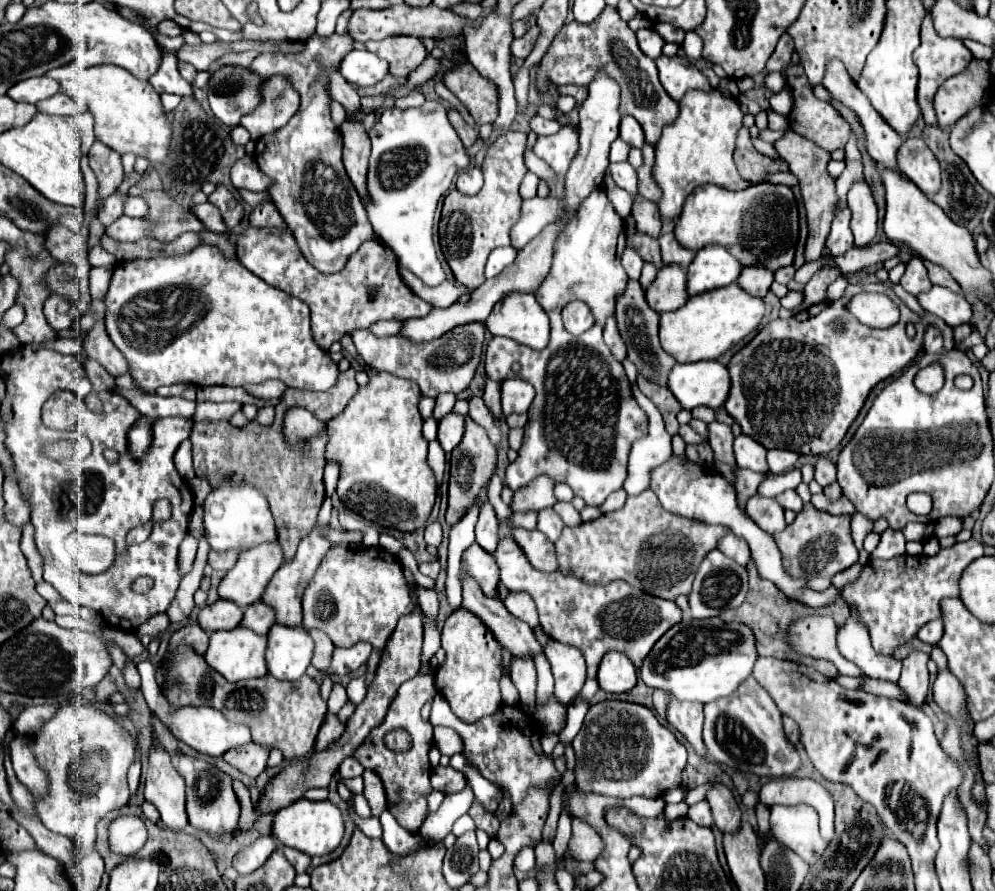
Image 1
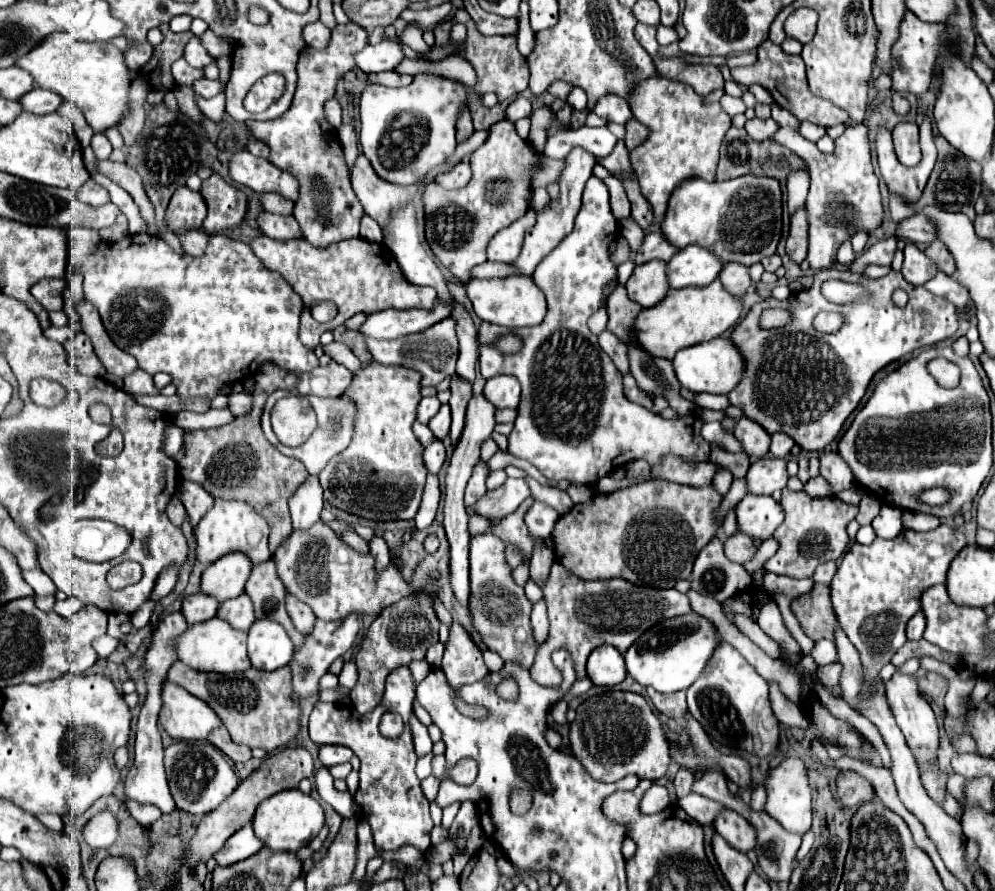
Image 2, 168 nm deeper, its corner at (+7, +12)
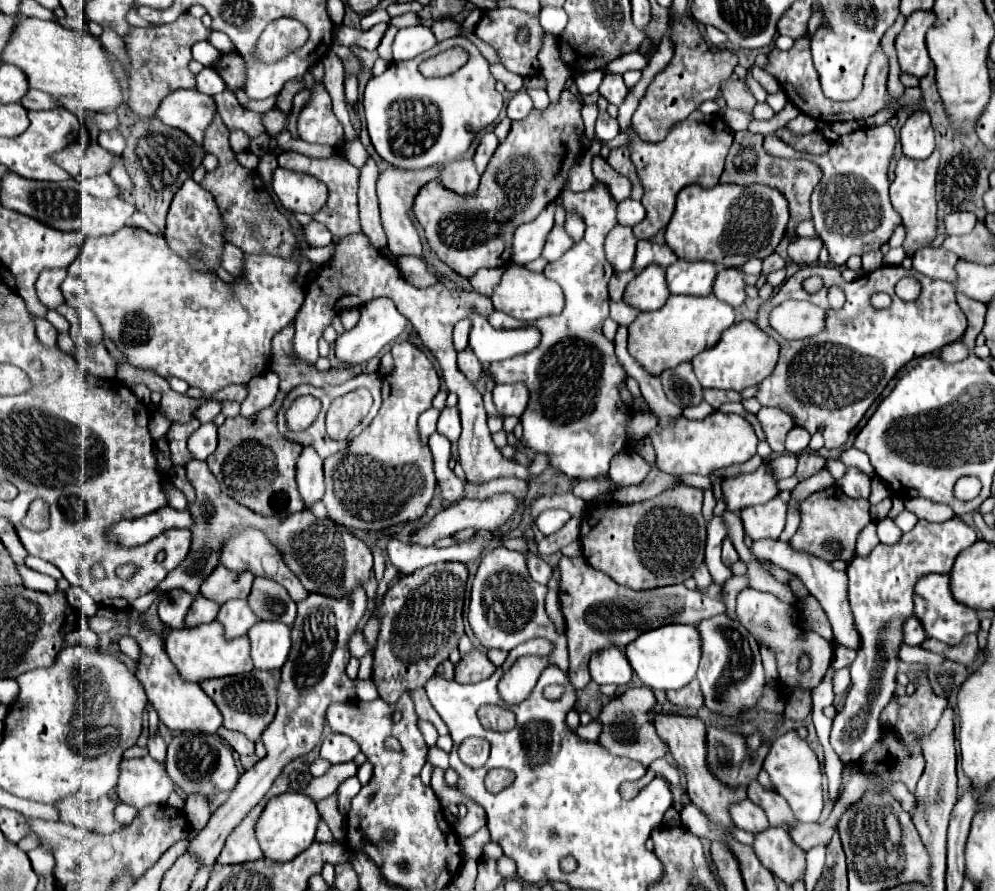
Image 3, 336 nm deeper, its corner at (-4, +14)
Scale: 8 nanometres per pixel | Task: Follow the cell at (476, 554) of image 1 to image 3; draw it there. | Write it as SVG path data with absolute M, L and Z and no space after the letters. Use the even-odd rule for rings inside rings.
M505 546L489 550L481 558L469 604L469 624L481 646L485 646L487 650L499 648L509 652L517 644L523 644L531 638L547 638L553 644L551 662L557 664L563 672L567 672L567 640L565 636L559 636L555 632L555 626L545 612L545 594L547 586L541 586L531 580L523 554L513 552Z

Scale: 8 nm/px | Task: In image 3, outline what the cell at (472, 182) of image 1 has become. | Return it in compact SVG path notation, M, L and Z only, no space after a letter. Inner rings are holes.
M457 160L441 170L439 184L455 194L473 194L479 186L479 172L473 160Z

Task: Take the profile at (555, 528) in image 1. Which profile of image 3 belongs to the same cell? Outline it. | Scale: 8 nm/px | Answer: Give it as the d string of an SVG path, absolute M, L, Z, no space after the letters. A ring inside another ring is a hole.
M555 508L555 510L545 510L545 512L541 512L539 518L535 520L535 524L537 524L537 528L539 528L545 536L551 536L551 534L555 534L557 530L561 530L561 528L569 522L569 518L571 518L571 514L569 514L567 510Z

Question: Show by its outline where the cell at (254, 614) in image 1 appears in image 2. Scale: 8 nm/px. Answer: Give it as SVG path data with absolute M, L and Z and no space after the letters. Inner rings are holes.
M240 594L234 600L222 602L220 608L218 608L218 618L224 618L236 630L248 630L254 624L254 620L256 620L250 596L248 594Z

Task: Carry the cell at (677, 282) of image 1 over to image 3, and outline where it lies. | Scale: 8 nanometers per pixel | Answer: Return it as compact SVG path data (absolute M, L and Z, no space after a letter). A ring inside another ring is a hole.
M657 264L647 266L641 274L637 274L623 294L625 304L637 308L639 312L659 310L669 298L669 288L665 284L665 270Z

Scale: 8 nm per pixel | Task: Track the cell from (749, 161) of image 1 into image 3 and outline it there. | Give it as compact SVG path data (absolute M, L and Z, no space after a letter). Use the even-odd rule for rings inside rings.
M747 130L743 132L735 132L735 140L733 146L727 154L727 162L725 162L725 172L721 174L721 182L723 184L765 184L771 188L777 188L789 202L789 224L785 234L789 236L789 240L797 240L797 224L803 220L811 218L811 210L809 210L809 196L813 192L813 188L817 186L817 182L821 180L821 170L807 162L807 160L781 160L781 158L773 158L763 150L763 136L761 134L751 134Z

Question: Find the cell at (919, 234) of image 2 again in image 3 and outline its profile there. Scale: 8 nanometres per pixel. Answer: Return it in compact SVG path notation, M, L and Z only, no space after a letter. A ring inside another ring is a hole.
M951 212L945 216L945 230L949 234L967 234L977 224L977 216L973 212Z

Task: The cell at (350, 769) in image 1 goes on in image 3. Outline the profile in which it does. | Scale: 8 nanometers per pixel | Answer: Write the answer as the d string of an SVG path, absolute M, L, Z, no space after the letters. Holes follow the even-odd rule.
M327 734L327 738L321 744L321 756L329 760L331 764L341 764L341 762L351 762L361 750L357 748L355 740L351 740L345 734Z

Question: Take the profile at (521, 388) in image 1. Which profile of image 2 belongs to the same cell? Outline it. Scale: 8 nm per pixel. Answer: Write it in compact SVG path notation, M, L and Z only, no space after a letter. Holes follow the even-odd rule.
M494 376L486 382L484 396L496 408L518 408L520 382L514 376Z

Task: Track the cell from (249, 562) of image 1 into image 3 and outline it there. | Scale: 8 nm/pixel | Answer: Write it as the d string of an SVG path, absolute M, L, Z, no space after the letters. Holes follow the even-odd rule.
M217 566L209 578L201 584L201 596L225 604L227 600L233 598L247 598L251 584L253 584L253 574L251 572L233 572L227 570L225 566Z

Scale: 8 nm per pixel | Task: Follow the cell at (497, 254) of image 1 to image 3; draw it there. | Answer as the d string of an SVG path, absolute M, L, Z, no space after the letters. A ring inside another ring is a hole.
M549 204L535 220L521 224L513 238L513 262L529 264L541 256L545 240L553 228L555 204Z

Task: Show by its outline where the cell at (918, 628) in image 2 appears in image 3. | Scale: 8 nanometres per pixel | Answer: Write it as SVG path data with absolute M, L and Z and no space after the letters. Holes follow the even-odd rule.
M911 616L909 620L905 620L905 628L903 628L903 642L909 646L919 646L925 640L925 630L921 628L921 622Z

